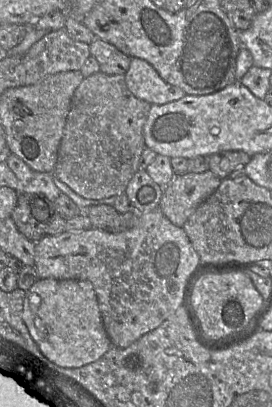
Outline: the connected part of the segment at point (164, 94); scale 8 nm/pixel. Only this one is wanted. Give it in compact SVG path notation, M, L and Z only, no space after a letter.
M131 58L124 76L130 92L151 105L167 104L186 95L182 89L165 82L155 68L141 58Z

